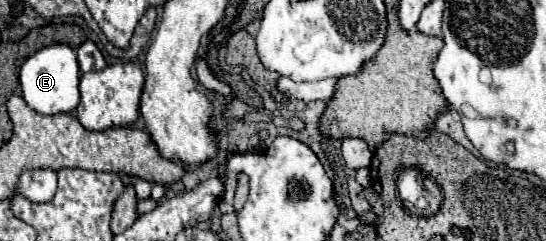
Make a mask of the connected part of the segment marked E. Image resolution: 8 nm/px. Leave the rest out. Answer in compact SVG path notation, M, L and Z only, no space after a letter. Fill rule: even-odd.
M68 44L44 46L38 52L34 52L20 68L22 98L38 114L72 112L80 102L78 80L80 80L80 68L78 68L76 52Z

